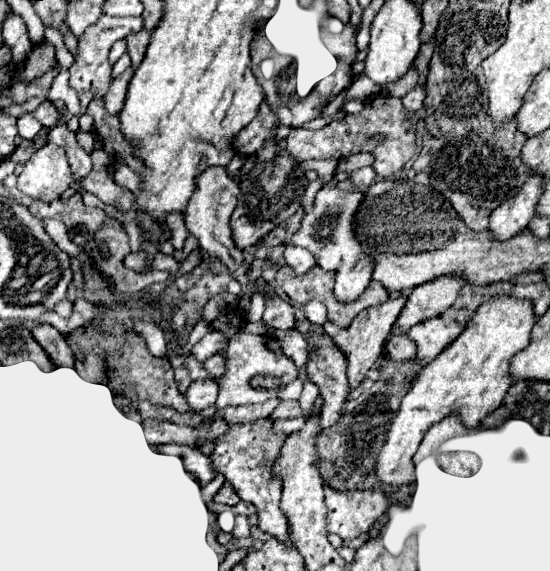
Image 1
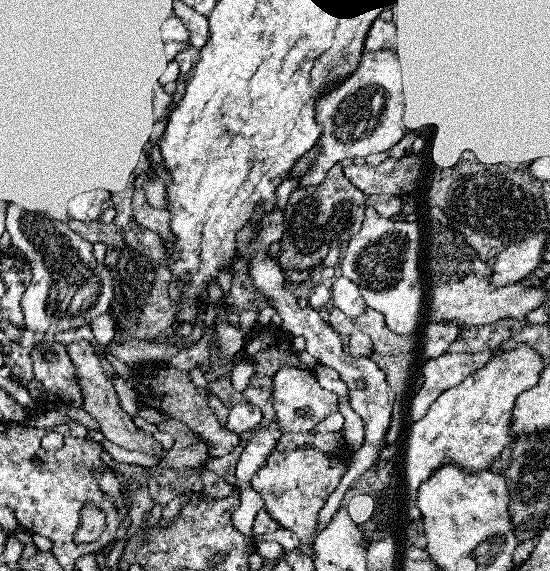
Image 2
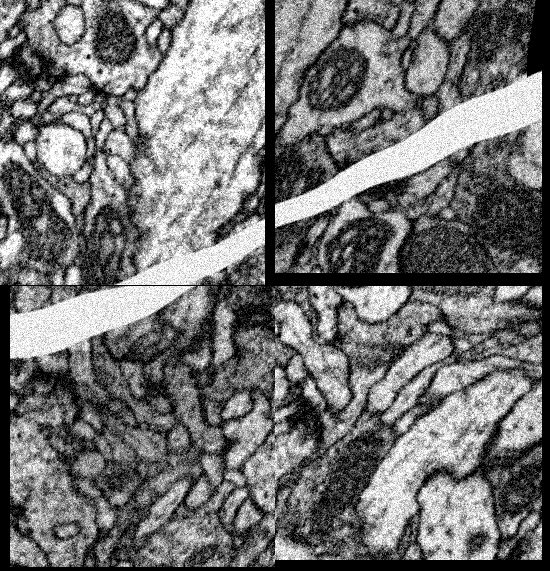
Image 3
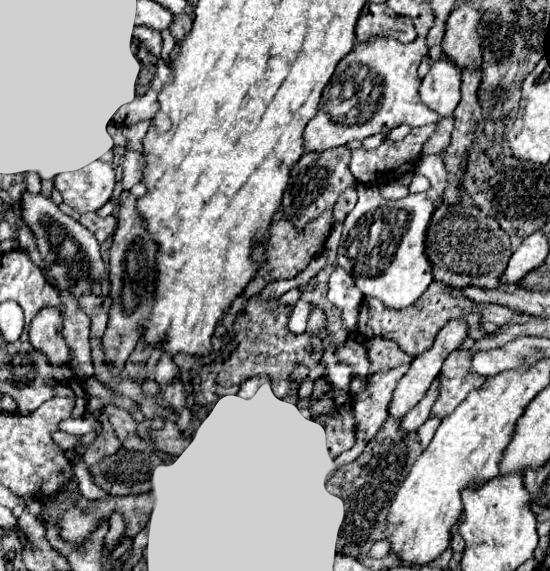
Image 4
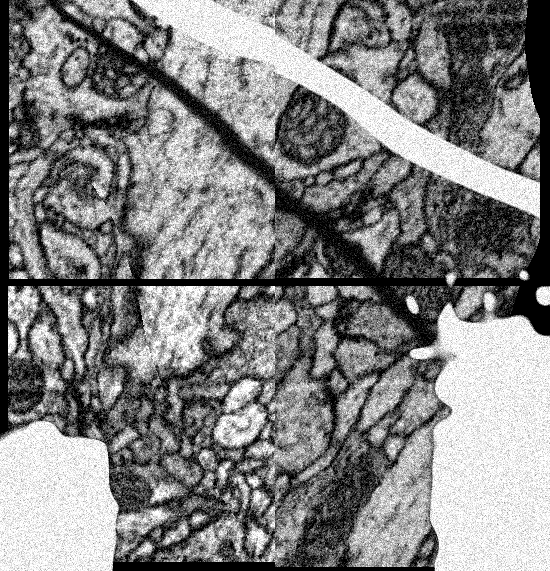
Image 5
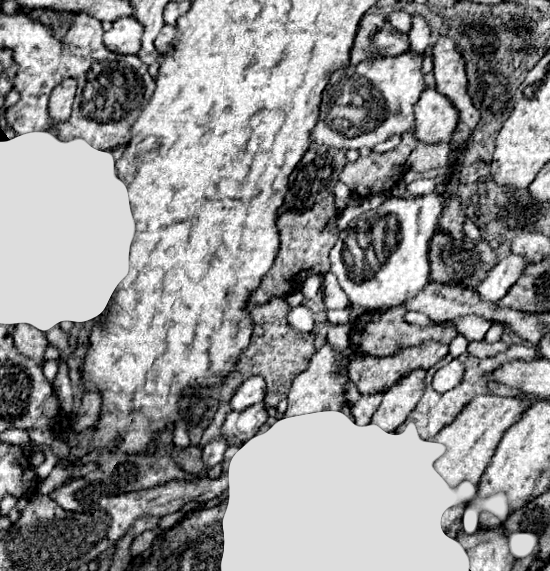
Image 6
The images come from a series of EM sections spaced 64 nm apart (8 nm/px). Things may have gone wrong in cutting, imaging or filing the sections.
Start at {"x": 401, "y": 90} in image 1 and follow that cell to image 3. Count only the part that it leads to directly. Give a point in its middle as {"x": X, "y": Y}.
{"x": 431, "y": 104}

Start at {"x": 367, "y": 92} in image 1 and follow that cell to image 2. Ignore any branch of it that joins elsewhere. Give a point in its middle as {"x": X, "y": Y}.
{"x": 402, "y": 148}

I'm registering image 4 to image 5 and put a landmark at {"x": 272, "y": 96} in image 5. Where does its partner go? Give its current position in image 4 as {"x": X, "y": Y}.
{"x": 296, "y": 66}

